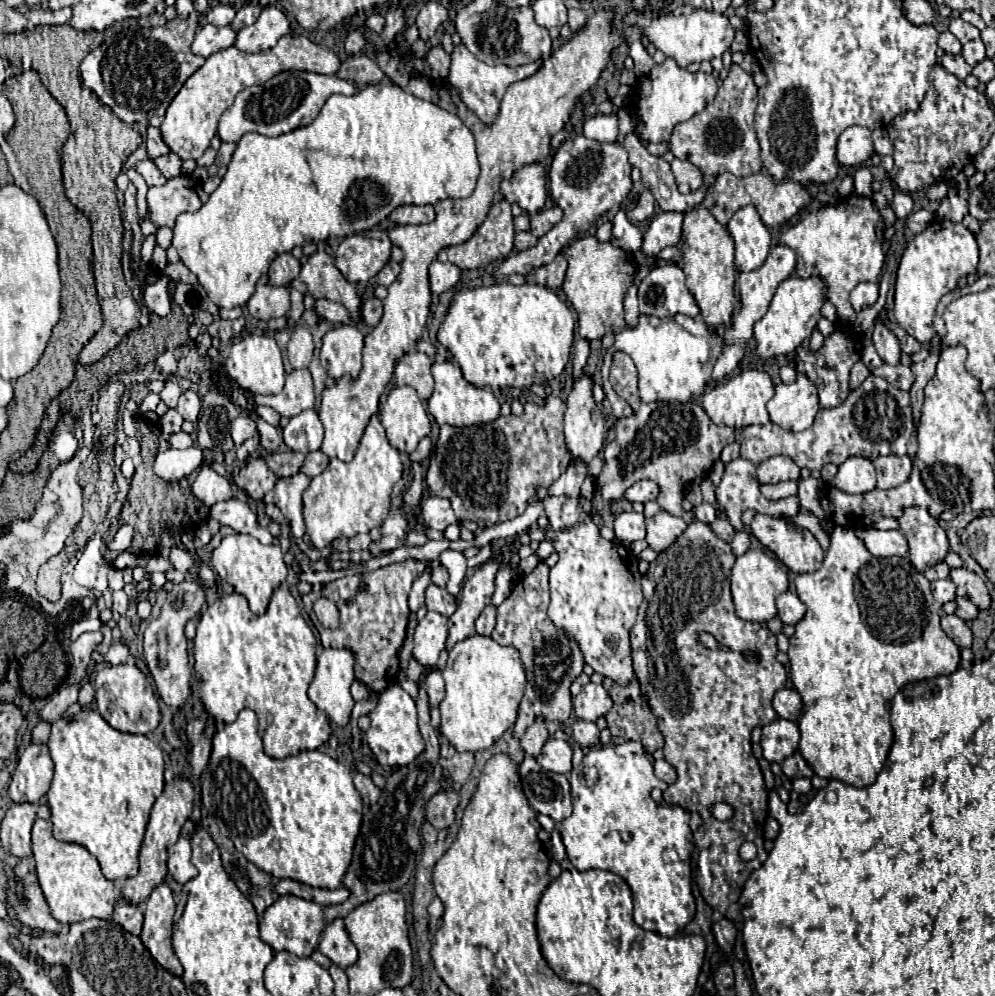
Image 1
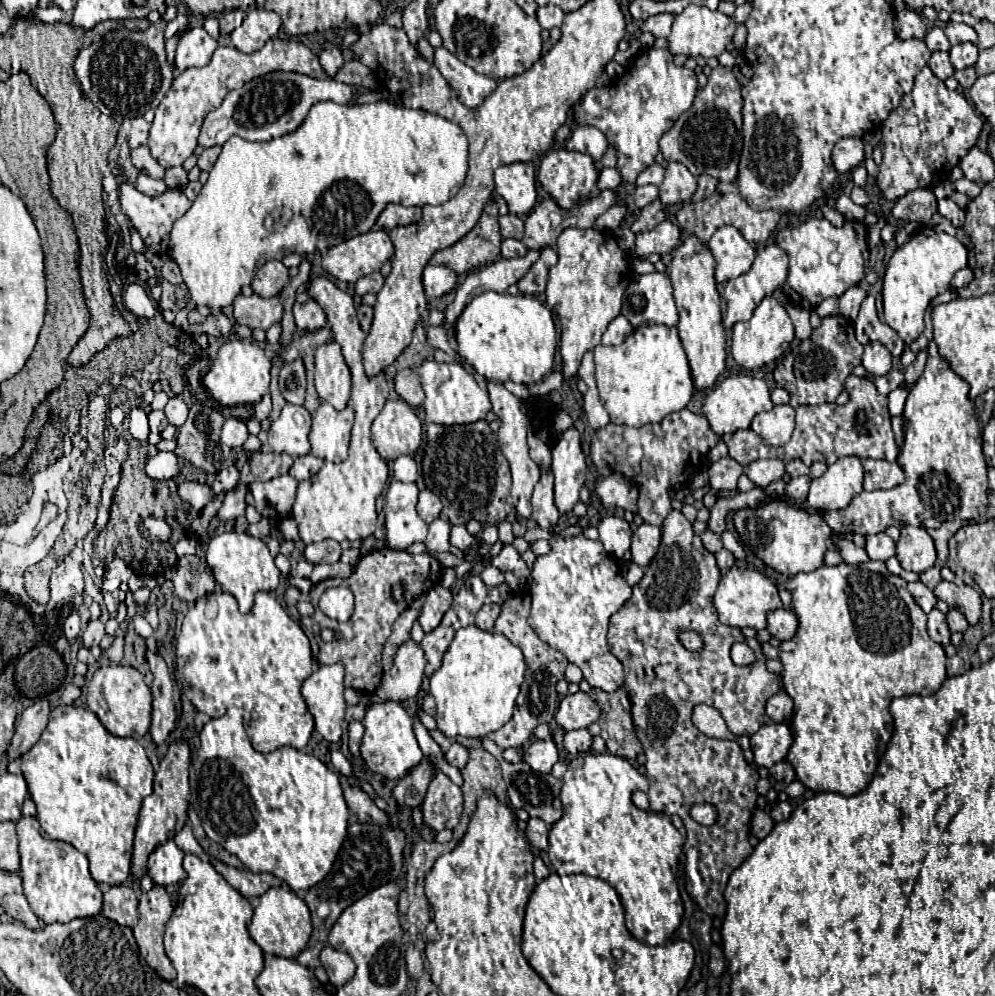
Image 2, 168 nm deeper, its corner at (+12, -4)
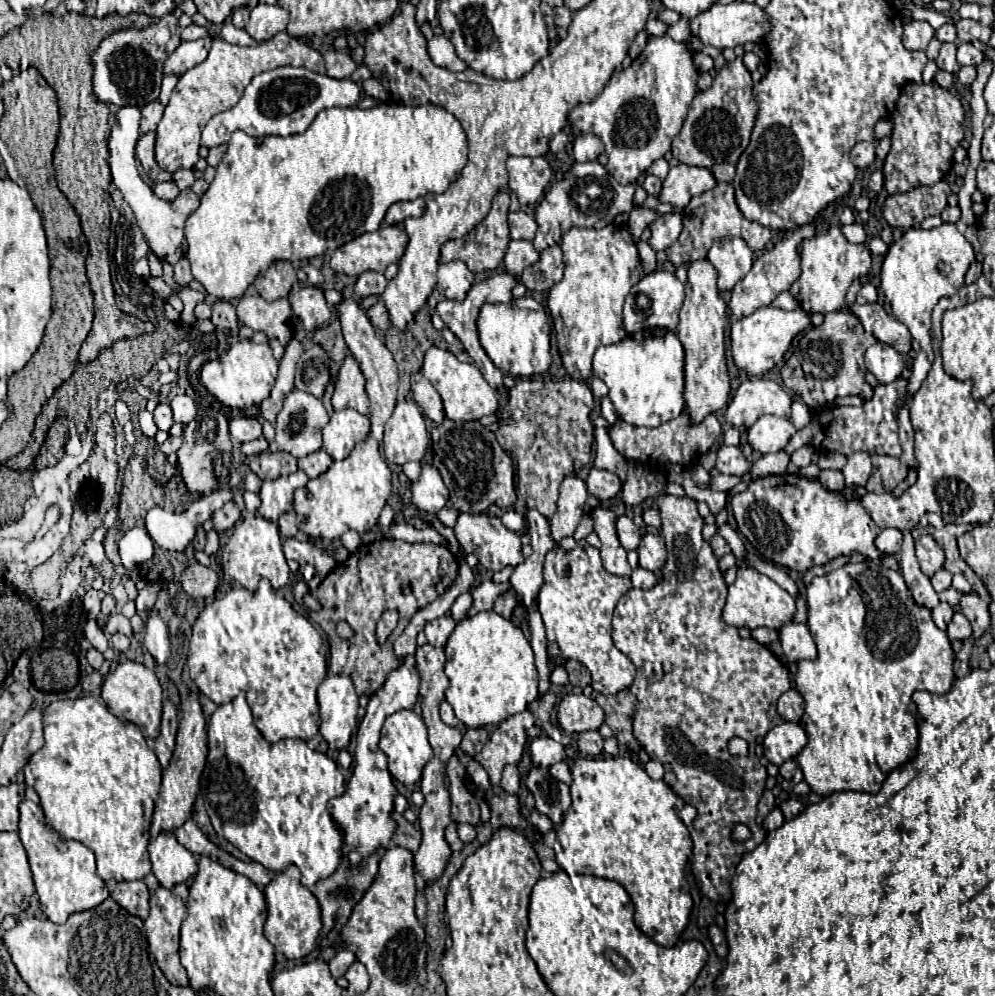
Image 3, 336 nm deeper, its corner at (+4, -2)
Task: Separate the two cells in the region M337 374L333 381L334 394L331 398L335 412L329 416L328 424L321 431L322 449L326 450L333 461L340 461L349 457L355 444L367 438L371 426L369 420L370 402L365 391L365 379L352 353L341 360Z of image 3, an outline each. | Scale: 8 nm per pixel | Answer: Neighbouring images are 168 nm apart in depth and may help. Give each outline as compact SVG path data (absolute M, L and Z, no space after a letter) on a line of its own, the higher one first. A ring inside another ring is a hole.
M352 353L341 360L337 374L331 398L334 410L350 408L369 415L370 402L365 391L365 379Z
M350 408L335 410L322 429L322 449L333 461L349 457L356 443L364 441L370 430L369 415L360 414Z

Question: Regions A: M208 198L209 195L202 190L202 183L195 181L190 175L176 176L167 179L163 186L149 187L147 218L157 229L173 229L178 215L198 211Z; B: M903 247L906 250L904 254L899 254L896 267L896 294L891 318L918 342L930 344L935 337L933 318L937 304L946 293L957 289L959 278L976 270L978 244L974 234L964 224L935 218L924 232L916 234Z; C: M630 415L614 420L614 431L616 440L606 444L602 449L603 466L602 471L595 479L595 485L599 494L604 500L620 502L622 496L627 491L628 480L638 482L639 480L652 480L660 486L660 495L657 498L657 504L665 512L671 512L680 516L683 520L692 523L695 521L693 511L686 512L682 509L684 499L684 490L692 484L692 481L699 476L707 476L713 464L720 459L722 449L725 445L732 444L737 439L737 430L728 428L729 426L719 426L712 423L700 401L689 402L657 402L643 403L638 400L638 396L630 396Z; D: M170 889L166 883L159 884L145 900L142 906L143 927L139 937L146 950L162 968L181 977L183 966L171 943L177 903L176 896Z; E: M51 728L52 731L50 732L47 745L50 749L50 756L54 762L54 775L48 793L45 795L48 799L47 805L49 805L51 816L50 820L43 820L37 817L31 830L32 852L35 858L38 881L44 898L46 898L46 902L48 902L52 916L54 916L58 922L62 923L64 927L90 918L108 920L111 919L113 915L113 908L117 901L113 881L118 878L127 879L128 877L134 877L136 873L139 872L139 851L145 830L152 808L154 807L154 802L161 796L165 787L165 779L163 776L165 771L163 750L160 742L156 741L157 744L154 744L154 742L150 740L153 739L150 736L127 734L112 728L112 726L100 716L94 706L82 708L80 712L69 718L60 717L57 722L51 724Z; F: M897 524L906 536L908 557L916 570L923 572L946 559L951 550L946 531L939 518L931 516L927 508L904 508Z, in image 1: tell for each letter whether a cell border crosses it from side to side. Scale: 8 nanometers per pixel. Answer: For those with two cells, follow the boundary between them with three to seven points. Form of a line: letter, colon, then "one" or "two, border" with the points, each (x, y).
A: one
B: one
C: one
D: one
E: two, border (50, 819), (51, 833), (62, 841), (83, 845), (95, 857), (103, 874), (112, 881)
F: one

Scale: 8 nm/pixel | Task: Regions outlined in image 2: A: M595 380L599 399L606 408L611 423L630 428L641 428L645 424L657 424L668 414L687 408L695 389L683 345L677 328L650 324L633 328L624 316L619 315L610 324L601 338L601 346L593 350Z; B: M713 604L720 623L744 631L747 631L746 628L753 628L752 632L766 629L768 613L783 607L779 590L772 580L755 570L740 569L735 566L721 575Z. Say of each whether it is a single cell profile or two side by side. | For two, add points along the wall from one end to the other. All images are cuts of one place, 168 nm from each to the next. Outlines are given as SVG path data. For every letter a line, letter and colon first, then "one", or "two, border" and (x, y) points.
A: two, border (635, 330), (620, 343), (603, 344), (601, 346)
B: one

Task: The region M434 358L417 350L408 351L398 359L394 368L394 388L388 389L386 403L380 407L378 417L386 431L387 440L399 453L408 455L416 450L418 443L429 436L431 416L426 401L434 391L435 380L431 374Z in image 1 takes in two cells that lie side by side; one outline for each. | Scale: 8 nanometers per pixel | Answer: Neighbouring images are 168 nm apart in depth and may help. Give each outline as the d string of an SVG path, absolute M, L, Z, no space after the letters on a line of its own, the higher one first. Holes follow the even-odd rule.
M417 350L408 351L398 359L394 368L394 384L415 388L418 397L427 401L434 391L435 380L431 374L434 358Z
M394 384L394 388L388 389L388 392L378 417L390 444L399 453L409 455L416 450L422 438L429 436L432 418L426 402L418 397L415 388Z

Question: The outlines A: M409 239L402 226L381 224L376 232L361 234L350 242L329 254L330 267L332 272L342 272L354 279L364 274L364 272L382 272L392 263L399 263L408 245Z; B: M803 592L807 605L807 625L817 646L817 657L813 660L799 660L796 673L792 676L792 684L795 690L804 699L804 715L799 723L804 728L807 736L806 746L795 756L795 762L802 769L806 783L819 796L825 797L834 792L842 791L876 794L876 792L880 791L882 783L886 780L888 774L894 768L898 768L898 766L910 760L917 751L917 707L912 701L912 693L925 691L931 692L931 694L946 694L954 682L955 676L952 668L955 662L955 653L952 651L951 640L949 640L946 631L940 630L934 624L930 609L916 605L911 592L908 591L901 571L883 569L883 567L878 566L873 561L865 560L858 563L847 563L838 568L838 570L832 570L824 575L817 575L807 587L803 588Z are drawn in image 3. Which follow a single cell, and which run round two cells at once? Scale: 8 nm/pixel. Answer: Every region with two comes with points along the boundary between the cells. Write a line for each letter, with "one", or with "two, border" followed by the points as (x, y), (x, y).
A: one
B: one

